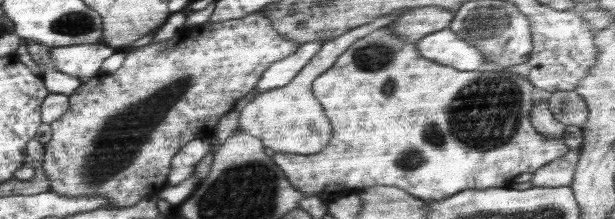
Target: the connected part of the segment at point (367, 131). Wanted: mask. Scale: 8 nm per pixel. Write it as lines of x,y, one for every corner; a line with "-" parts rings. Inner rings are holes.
392,25
370,31
366,37
356,39
350,47
340,55
336,63
326,69
322,75
318,75
312,84
314,97
318,99
318,103
322,105
324,115
328,117
330,125
332,125
332,138
330,143
318,154
300,155
276,152
272,159
278,168
286,175
287,179
295,189
302,191
307,197
317,197
320,200
331,203
337,200
339,196
348,193
358,193
366,190
368,187
378,186
395,186
408,194
413,195
422,201
439,201
446,197
455,195
458,191
466,189
490,189
492,187
505,187
512,183
513,178
523,173
534,174
536,170
544,165
548,165
551,161
558,159
569,151
568,145
565,144
564,137
552,139
552,137
544,137
540,135
531,124
531,115
529,114
533,107
532,91
534,85
530,80
520,77
520,75
507,70
474,70
474,71
458,71
454,67
448,65
440,65
436,61
428,61
424,57
420,57
416,43
404,41
400,37
394,35

